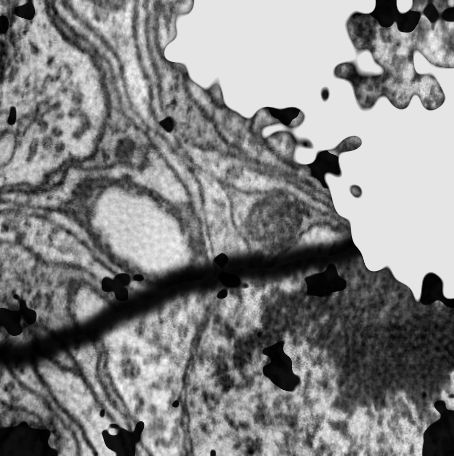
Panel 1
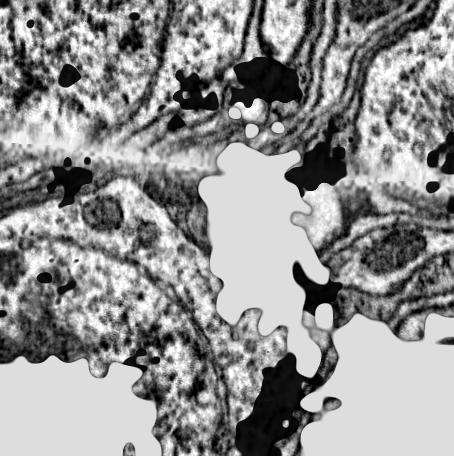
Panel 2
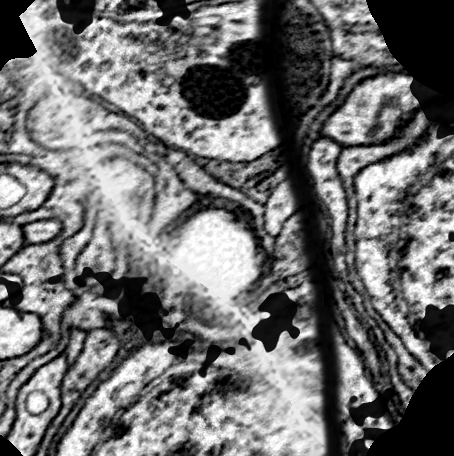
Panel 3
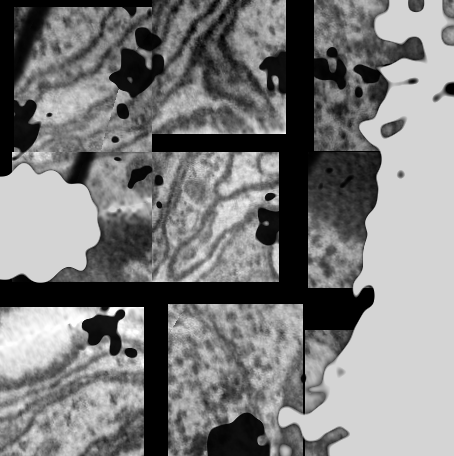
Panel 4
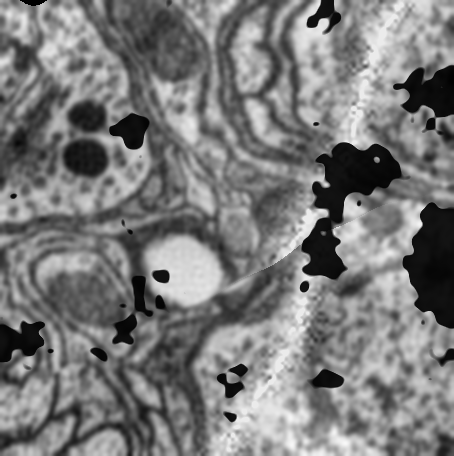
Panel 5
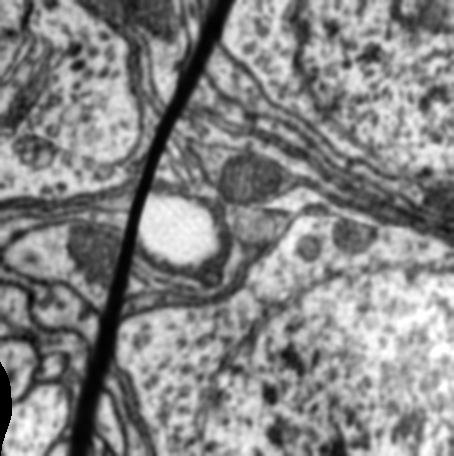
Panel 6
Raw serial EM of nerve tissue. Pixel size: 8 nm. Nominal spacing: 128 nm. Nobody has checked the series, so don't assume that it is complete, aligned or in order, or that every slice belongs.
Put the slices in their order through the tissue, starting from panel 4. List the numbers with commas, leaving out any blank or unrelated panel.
4, 1, 2, 6, 5, 3

